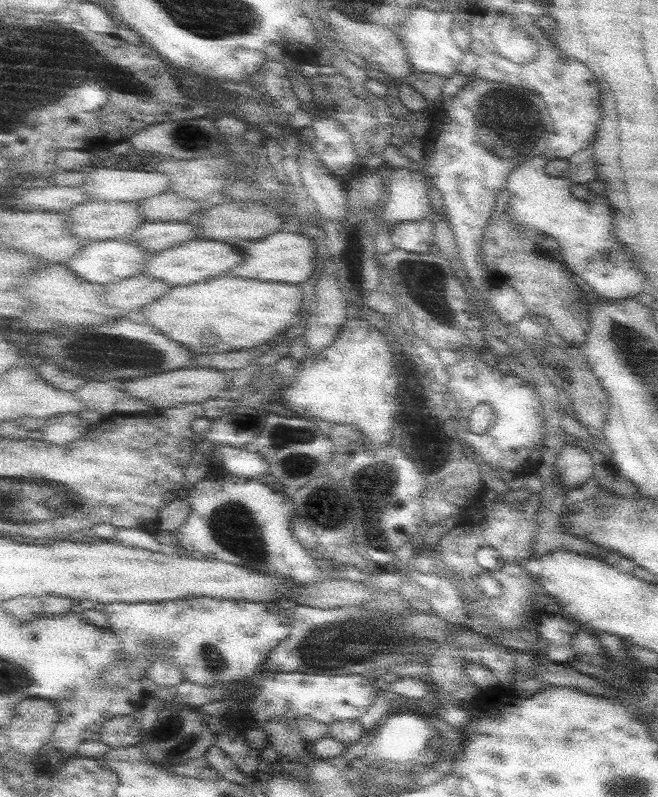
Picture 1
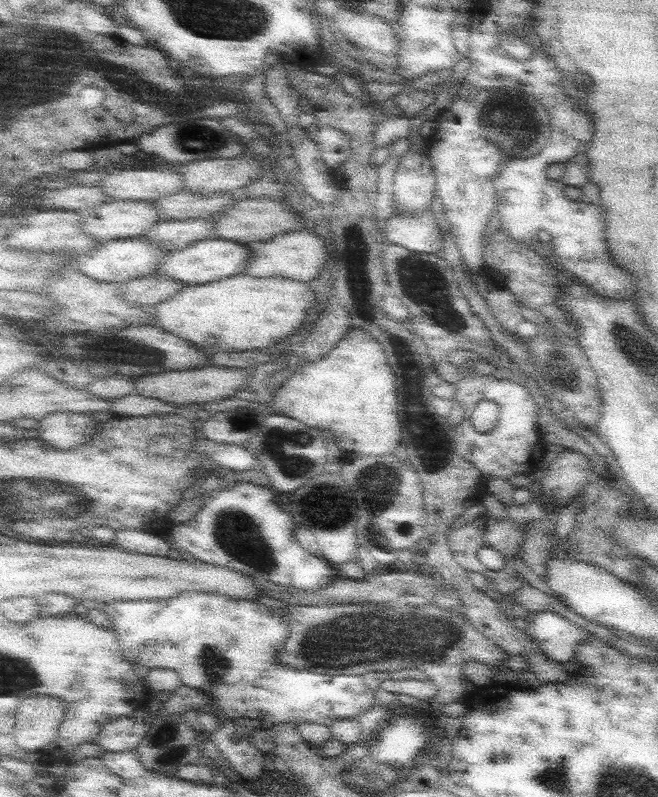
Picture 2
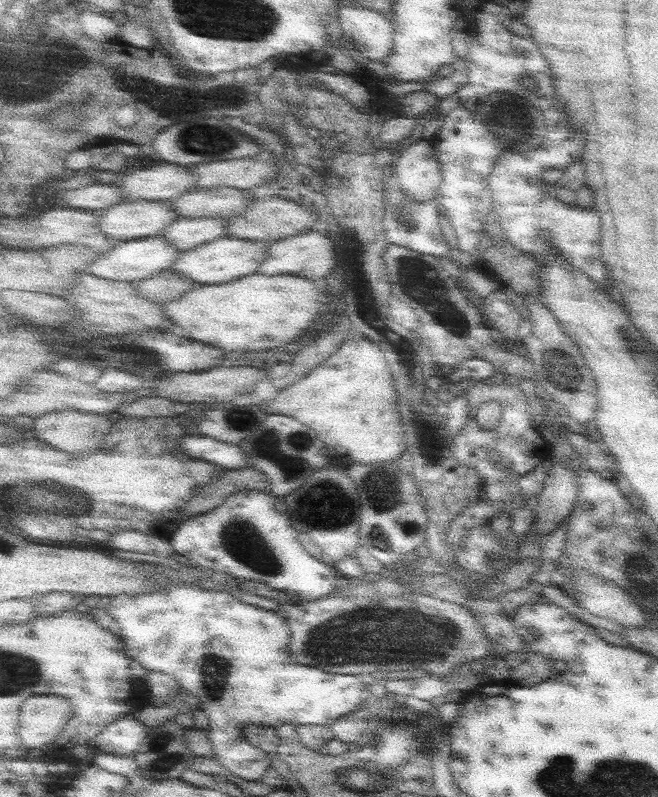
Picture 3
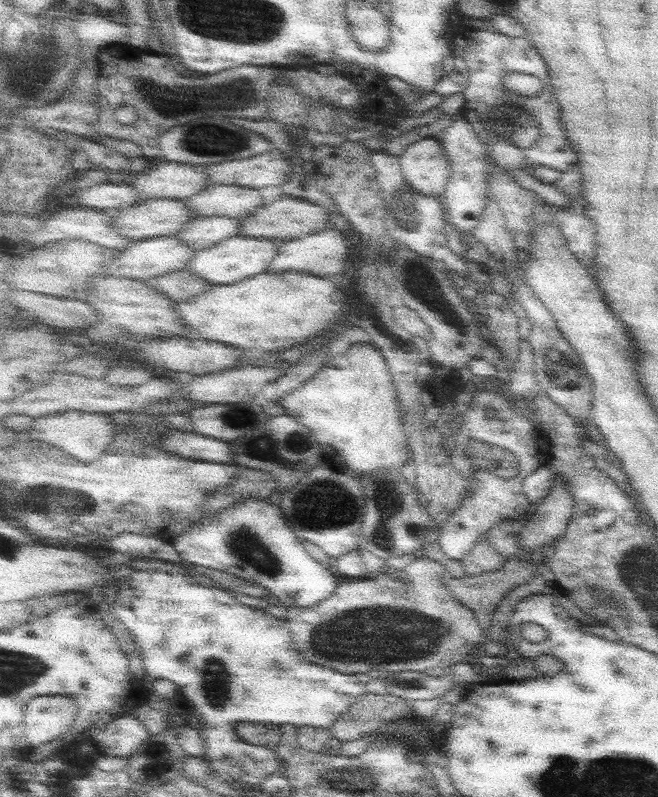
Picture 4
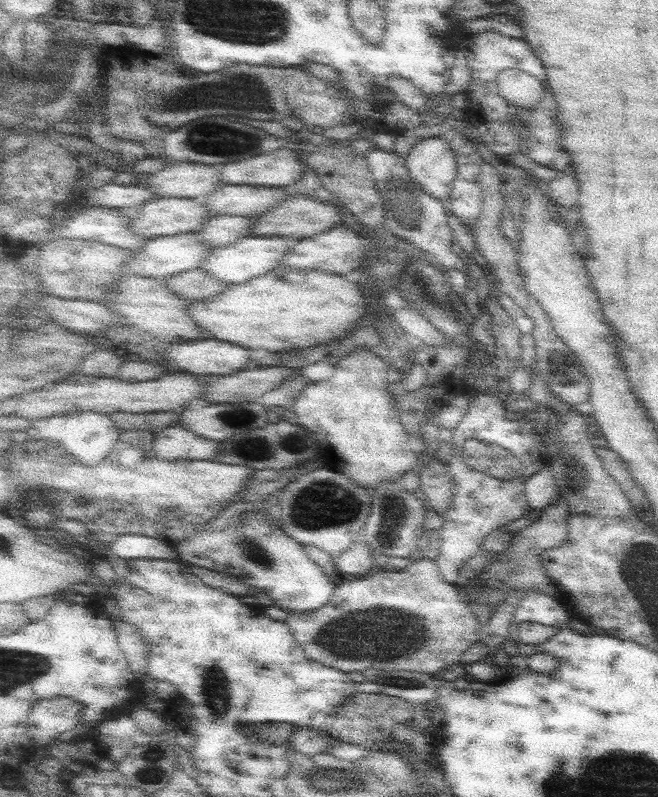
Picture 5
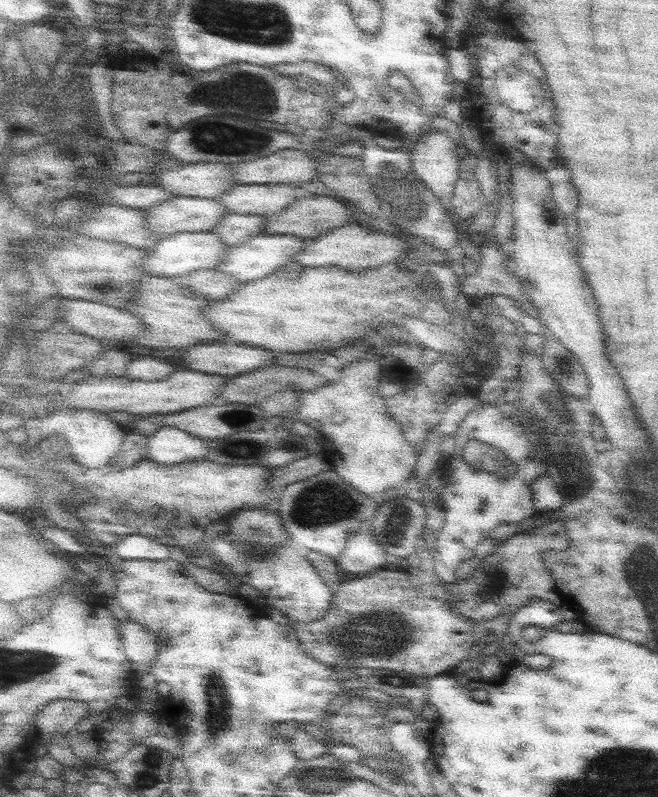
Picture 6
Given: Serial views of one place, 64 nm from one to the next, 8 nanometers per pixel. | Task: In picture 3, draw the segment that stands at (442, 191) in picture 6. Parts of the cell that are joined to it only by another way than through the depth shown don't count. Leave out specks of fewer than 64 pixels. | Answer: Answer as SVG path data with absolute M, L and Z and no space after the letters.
M421 139L404 149L395 163L402 192L421 203L437 200L442 185L442 167L432 140Z

